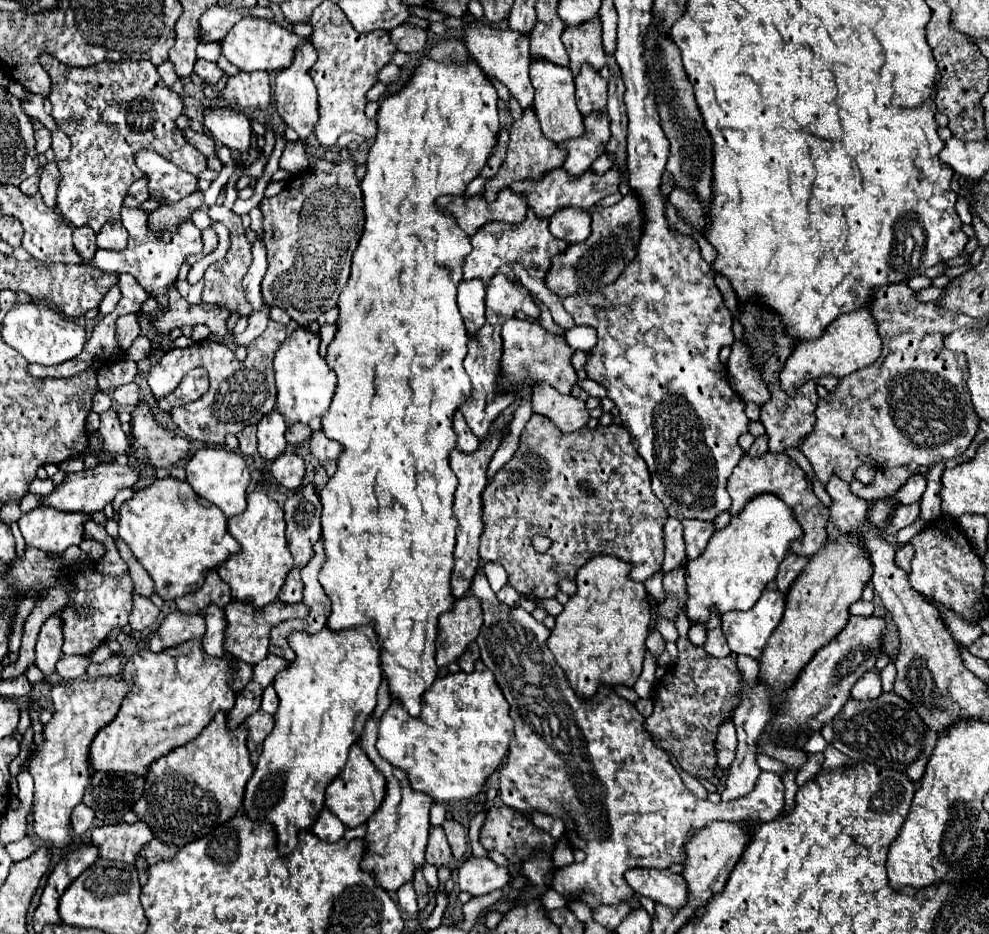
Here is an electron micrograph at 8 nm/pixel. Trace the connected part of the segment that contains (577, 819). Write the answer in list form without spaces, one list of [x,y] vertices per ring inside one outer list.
[[[478,571],[472,581],[472,595],[482,601],[484,625],[480,629],[478,647],[482,661],[494,673],[506,701],[510,703],[510,717],[514,719],[516,737],[510,743],[506,763],[500,775],[500,799],[522,813],[546,813],[564,821],[566,839],[574,849],[582,849],[586,859],[582,863],[572,863],[566,869],[556,869],[552,879],[552,889],[560,893],[566,901],[586,903],[590,909],[600,905],[618,905],[634,899],[632,887],[626,883],[624,873],[634,867],[654,867],[668,869],[672,863],[684,863],[686,843],[696,831],[714,821],[772,821],[784,809],[784,785],[780,775],[762,771],[756,789],[746,797],[730,803],[702,801],[690,793],[680,777],[680,771],[670,763],[662,747],[648,733],[644,717],[638,709],[614,693],[610,687],[600,687],[592,697],[582,697],[570,687],[564,669],[556,663],[546,641],[550,629],[538,623],[522,607],[506,607],[496,599],[484,571]]]

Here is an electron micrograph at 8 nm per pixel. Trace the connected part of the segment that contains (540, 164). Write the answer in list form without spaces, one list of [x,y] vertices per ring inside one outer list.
[[[526,109],[522,119],[514,121],[514,125],[510,127],[510,141],[508,141],[506,159],[502,161],[498,173],[484,185],[484,191],[480,195],[484,195],[484,199],[488,199],[488,201],[494,201],[496,193],[506,189],[512,181],[524,181],[524,179],[536,181],[536,179],[544,177],[546,173],[562,167],[562,163],[564,163],[564,151],[556,143],[548,143],[548,139],[544,139],[534,111]]]

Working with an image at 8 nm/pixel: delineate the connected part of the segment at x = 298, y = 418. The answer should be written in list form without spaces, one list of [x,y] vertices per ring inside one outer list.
[[[298,327],[290,339],[278,349],[274,359],[276,369],[276,387],[278,387],[278,403],[276,411],[284,415],[286,427],[290,429],[294,423],[308,423],[316,415],[324,415],[334,393],[336,393],[336,375],[328,367],[326,359],[318,355],[320,339],[314,337],[308,329]]]

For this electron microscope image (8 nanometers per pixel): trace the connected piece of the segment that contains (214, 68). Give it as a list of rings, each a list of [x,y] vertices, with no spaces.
[[[198,59],[198,63],[194,65],[194,73],[196,73],[206,85],[216,85],[216,83],[224,77],[224,71],[222,71],[216,63],[202,61],[202,59]]]

